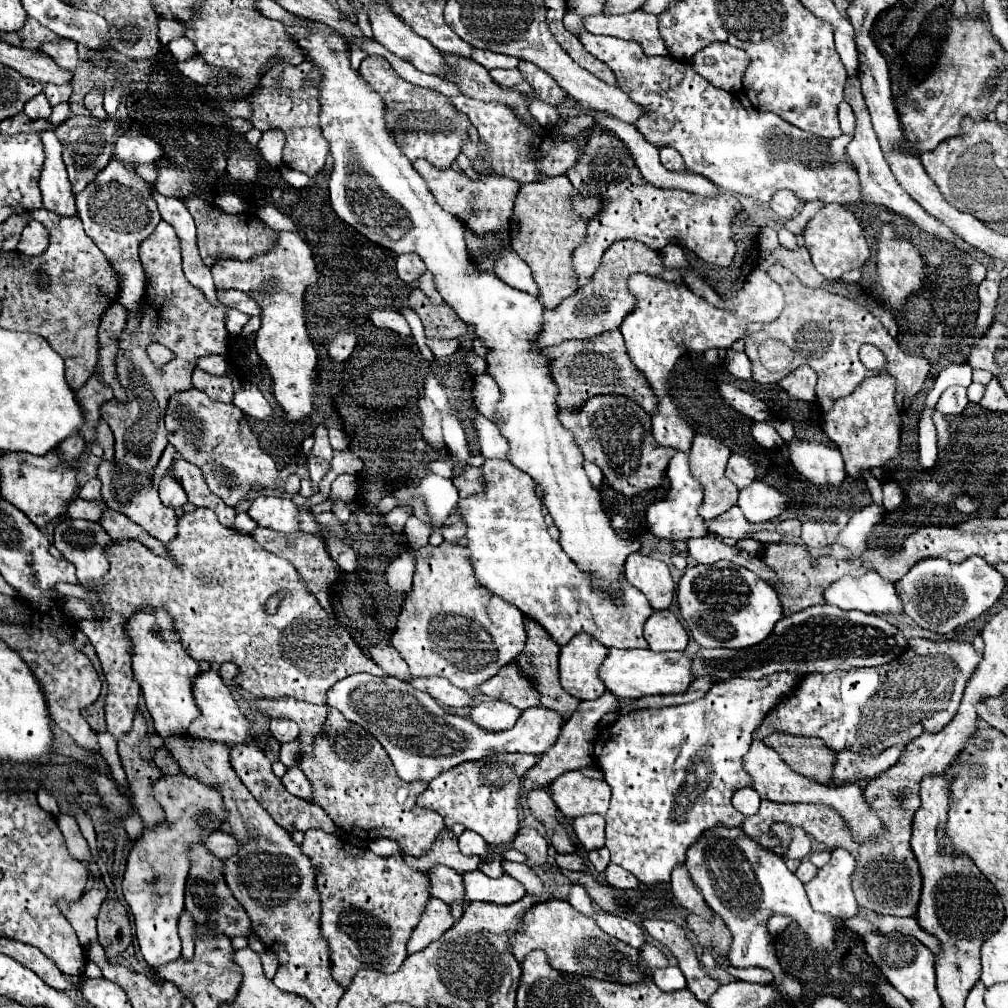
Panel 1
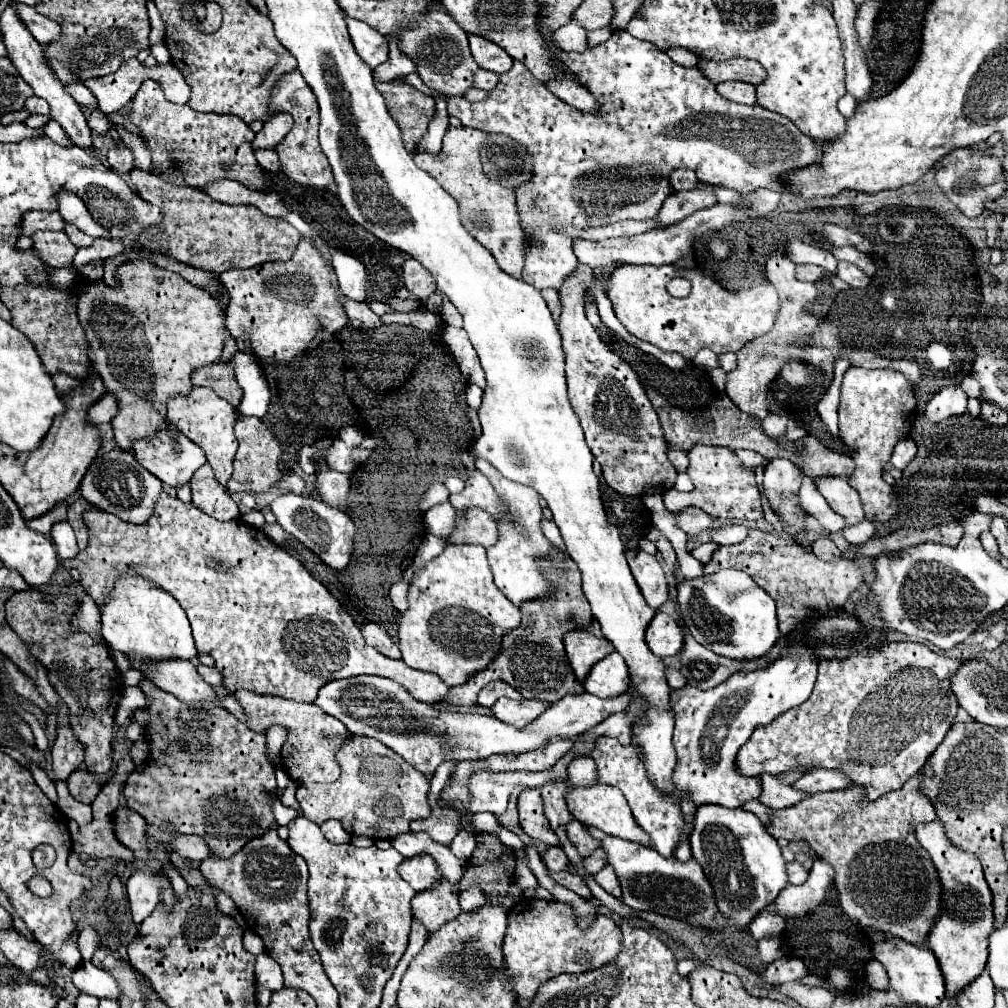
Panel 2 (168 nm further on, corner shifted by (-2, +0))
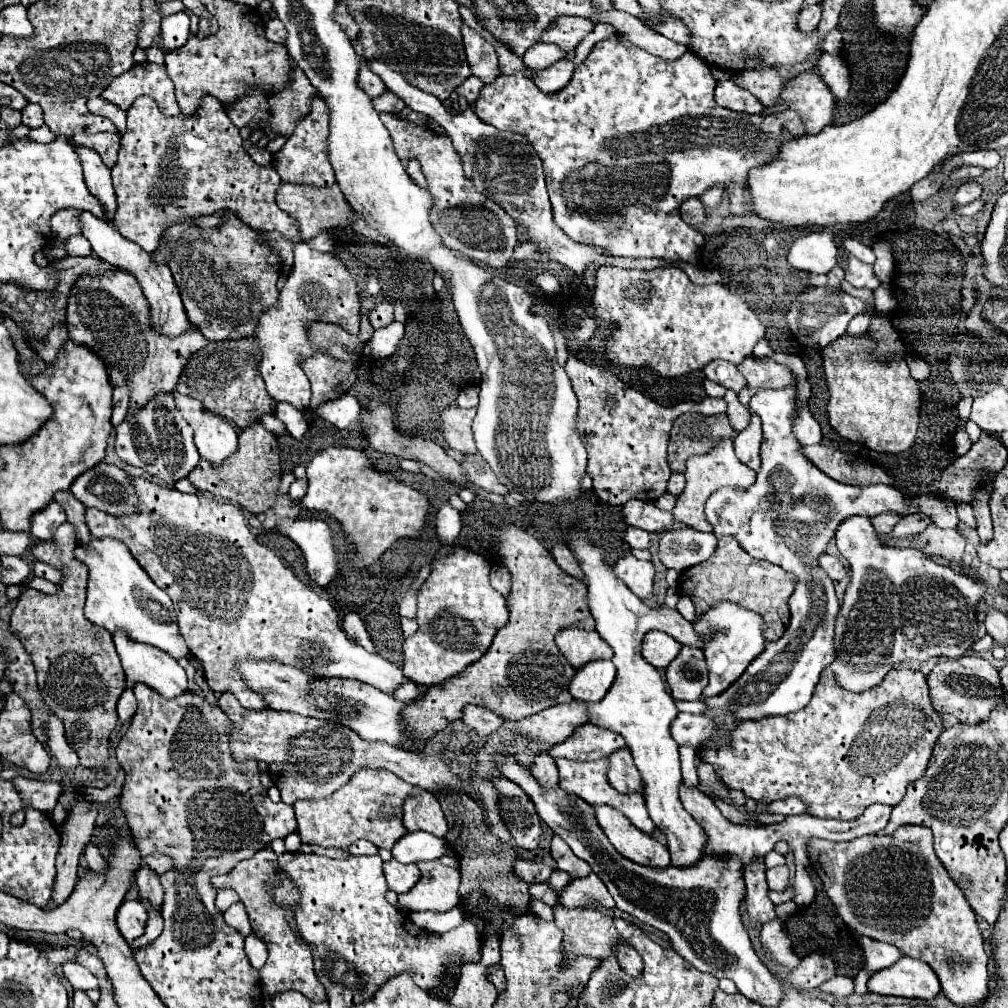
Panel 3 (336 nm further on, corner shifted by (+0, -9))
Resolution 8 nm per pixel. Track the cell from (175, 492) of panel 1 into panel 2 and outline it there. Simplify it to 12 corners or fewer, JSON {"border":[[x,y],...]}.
{"border":[[169,419],[133,443],[133,457],[169,487],[193,477],[205,453]]}

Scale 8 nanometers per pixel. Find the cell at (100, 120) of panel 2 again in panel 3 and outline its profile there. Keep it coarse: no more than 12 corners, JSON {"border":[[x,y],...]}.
{"border":[[77,134],[73,140],[93,148],[109,168],[115,164],[119,136]]}

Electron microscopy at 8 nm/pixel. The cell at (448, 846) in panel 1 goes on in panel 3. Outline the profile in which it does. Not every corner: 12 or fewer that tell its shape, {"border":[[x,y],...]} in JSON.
{"border":[[415,788],[403,824],[447,836],[447,820],[435,794]]}

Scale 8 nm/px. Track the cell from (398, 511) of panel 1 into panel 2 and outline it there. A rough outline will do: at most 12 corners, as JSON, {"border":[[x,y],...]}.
{"border":[[433,483],[421,499],[421,511],[449,499],[443,483]]}

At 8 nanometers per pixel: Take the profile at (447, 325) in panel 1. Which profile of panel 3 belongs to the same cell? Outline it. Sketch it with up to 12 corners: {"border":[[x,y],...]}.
{"border":[[387,302],[371,310],[373,328],[385,328],[395,320]]}

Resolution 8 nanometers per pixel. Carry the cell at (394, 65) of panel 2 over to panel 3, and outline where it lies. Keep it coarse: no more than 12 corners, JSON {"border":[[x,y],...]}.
{"border":[[366,64],[359,70],[358,84],[369,98],[385,92],[381,78]]}

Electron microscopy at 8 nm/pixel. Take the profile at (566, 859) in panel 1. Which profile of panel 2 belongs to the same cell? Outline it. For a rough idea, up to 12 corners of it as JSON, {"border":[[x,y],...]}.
{"border":[[559,845],[541,853],[549,871],[565,871],[569,859]]}

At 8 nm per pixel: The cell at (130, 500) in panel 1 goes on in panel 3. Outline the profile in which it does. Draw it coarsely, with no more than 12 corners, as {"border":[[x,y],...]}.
{"border":[[107,462],[83,472],[71,492],[115,518],[139,496],[131,476]]}

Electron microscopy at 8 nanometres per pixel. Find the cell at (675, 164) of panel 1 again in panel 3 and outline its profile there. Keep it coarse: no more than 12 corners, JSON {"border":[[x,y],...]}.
{"border":[[699,198],[681,204],[681,216],[697,228],[705,222],[705,206]]}

